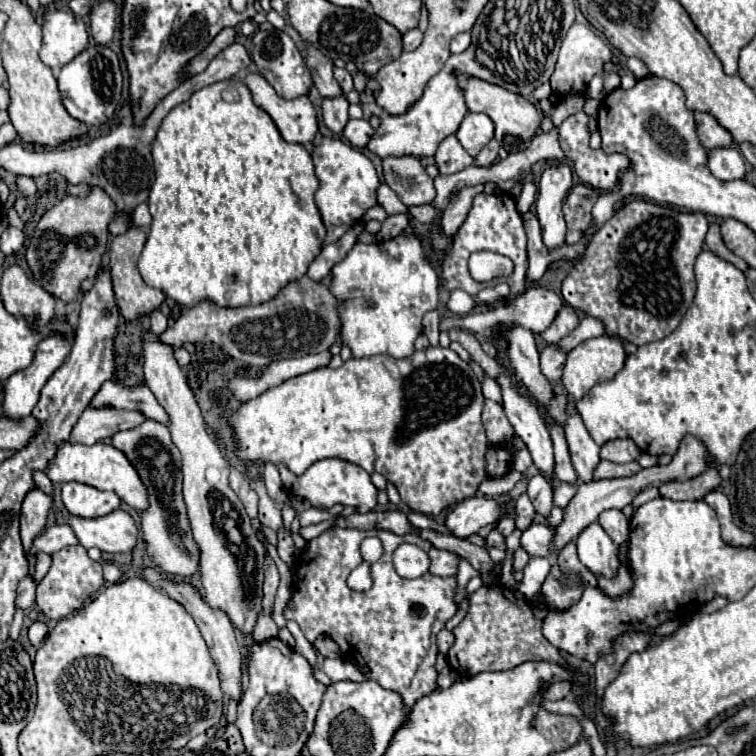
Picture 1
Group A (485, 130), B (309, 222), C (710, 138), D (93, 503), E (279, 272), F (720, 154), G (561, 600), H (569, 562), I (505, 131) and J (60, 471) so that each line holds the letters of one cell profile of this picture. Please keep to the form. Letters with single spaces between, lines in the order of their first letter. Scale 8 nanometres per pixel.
A
B E
C
D
F
G H
I
J

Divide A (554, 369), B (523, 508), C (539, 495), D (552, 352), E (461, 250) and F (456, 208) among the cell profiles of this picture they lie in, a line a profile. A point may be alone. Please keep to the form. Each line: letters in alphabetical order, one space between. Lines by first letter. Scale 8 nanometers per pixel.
A D
B
C
E
F

